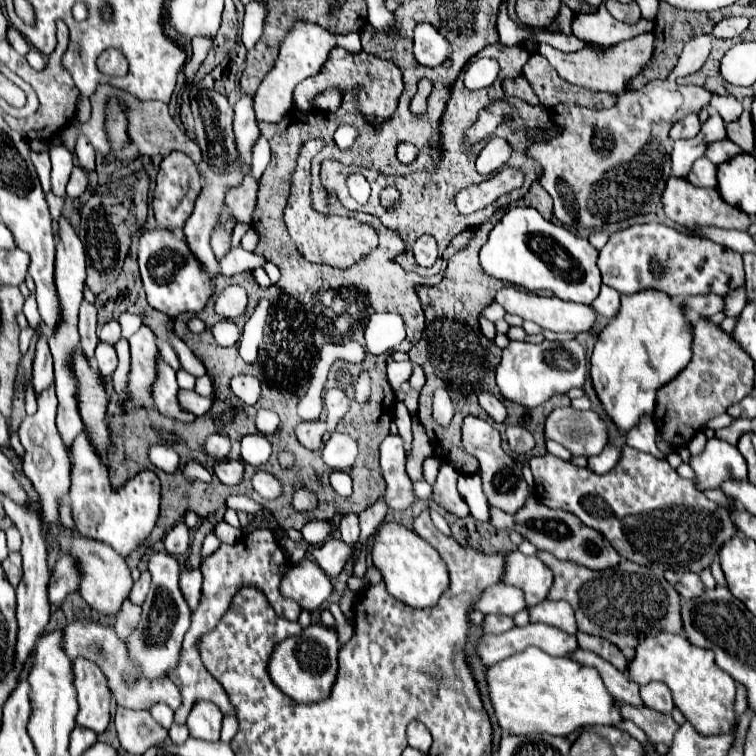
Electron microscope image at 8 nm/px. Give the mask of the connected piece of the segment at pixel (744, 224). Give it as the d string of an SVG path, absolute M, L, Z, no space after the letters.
M671 175L665 183L663 195L661 195L661 203L663 203L663 211L669 219L673 219L679 225L713 225L713 227L721 227L721 229L737 229L737 231L747 231L747 227L751 225L751 217L741 211L739 207L729 205L717 187L713 189L703 189L703 187L695 187L691 185L687 179L675 177Z

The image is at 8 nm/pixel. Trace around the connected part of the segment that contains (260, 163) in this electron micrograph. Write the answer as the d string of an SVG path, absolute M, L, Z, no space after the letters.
M259 139L259 145L255 147L255 155L253 155L253 167L251 167L253 179L259 179L263 175L267 163L269 163L269 145L265 139Z

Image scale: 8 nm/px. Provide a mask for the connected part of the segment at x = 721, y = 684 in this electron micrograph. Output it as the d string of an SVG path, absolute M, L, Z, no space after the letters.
M655 633L639 641L635 657L627 665L627 679L637 685L647 685L651 681L665 683L671 689L675 707L685 715L695 731L705 737L727 733L727 729L735 725L735 681L715 665L707 649L697 649L683 635Z

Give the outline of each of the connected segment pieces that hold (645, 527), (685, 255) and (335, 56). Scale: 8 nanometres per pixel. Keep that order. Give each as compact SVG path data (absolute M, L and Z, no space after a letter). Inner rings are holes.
M629 445L623 447L621 459L605 475L595 475L587 467L573 467L569 461L563 461L549 453L543 457L531 457L529 463L531 463L531 473L535 477L535 497L543 505L577 515L587 527L597 529L611 545L615 545L615 551L621 557L633 563L657 565L661 569L671 569L677 575L685 571L699 573L711 565L713 557L719 553L719 545L727 543L731 537L737 535L737 529L735 525L731 525L727 513L723 513L723 509L707 501L705 495L697 495L697 489L695 485L691 485L689 479L679 479L677 470L673 469L665 459L655 459L653 455L637 451ZM665 509L671 509L671 515L651 515L651 513L663 513Z
M661 223L633 225L625 231L613 233L607 245L599 251L597 267L601 271L603 283L623 295L657 289L667 293L671 299L709 293L725 297L729 291L745 287L743 257L739 253L709 239L679 233L677 229L671 229ZM653 263L659 263L663 267L661 277L655 277Z
M333 49L329 53L329 59L325 61L321 73L317 77L309 77L307 81L299 83L293 91L293 105L295 109L299 109L301 113L319 113L313 107L313 99L323 93L325 89L339 89L341 93L345 93L347 89L359 89L355 99L357 99L357 109L361 113L361 117L365 119L365 123L369 125L383 125L391 119L391 115L397 109L397 101L399 95L403 91L403 81L401 81L401 73L399 69L391 63L391 61L383 61L377 59L375 55L369 53L359 53L359 57L351 57L351 53L343 53L343 49Z

